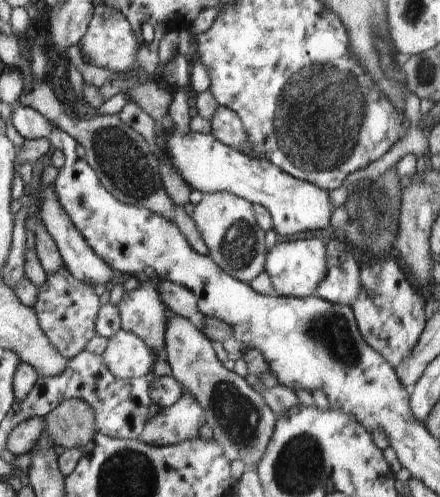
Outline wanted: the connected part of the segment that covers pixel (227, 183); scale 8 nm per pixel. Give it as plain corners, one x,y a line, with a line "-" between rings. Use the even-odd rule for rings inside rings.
189,131
186,135
167,134
166,150
183,180
202,194
227,191
252,204
264,206
271,215
272,228
279,236
329,228
334,206
329,192
309,181
288,175
268,160
251,157
225,146
211,133

